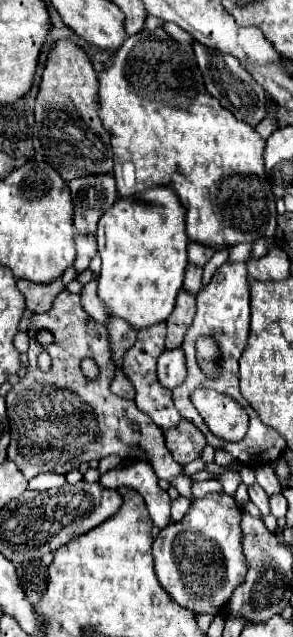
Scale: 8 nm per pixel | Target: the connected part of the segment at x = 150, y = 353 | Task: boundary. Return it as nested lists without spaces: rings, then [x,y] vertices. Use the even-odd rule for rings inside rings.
[[[157,324],[157,328],[149,328],[149,332],[139,332],[137,334],[137,342],[133,344],[131,350],[127,350],[125,354],[125,362],[123,362],[123,374],[131,380],[131,384],[135,386],[137,394],[135,394],[135,404],[141,412],[149,414],[151,420],[163,428],[175,428],[181,422],[179,412],[173,408],[173,400],[171,400],[171,390],[163,388],[161,384],[157,384],[157,376],[155,376],[155,366],[157,366],[157,358],[161,356],[161,352],[165,350],[165,324]]]

